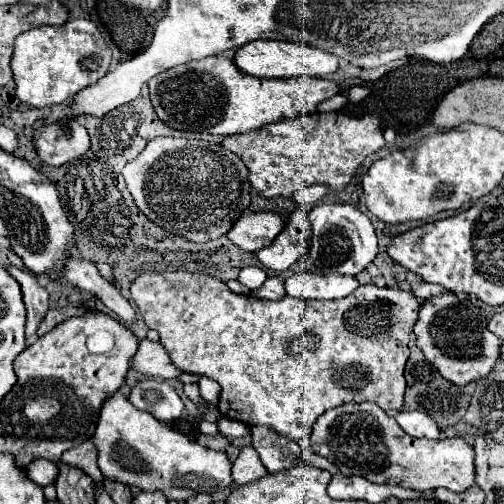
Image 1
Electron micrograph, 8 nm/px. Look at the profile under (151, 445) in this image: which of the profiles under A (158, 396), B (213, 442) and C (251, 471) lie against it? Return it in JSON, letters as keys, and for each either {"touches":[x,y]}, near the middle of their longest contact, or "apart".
{"A":{"touches":[145,411]},"B":{"touches":[210,448]},"C":{"touches":[230,476]}}

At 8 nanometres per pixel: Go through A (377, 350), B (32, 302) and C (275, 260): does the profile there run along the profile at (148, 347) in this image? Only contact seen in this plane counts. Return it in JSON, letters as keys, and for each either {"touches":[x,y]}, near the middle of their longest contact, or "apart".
{"A":{"touches":[170,357]},"B":"apart","C":"apart"}

